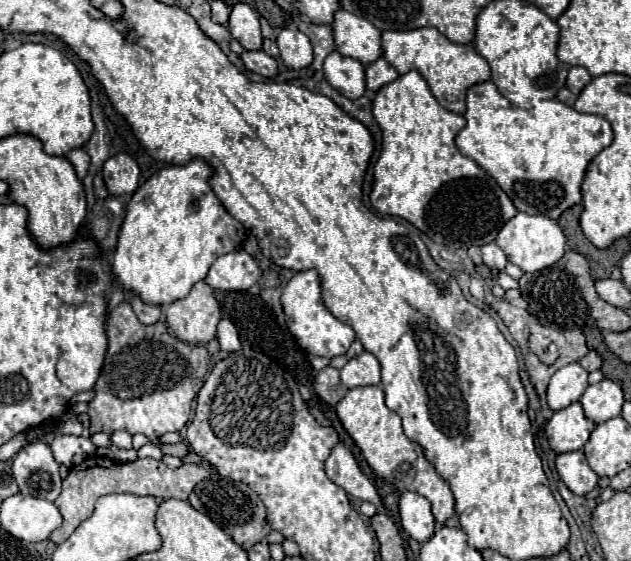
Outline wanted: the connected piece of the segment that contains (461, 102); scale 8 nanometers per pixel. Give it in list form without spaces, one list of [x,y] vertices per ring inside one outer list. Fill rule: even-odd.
[[[418,28],[408,32],[388,30],[382,32],[382,50],[384,58],[398,70],[398,74],[408,74],[410,70],[418,70],[428,82],[434,98],[448,110],[456,114],[466,112],[466,92],[470,86],[478,82],[490,80],[488,62],[476,52],[474,44],[454,44],[436,28]]]

